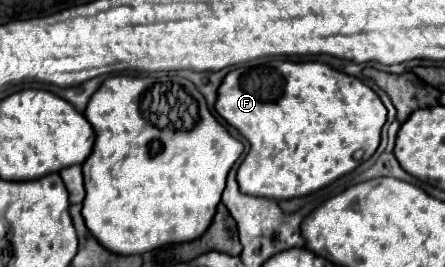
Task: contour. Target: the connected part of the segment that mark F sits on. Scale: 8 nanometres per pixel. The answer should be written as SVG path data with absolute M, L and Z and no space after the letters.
M260 58L234 68L224 78L224 84L220 84L216 112L250 142L250 150L236 174L240 190L248 192L248 196L272 196L274 200L306 196L352 172L376 152L386 122L384 104L362 80L322 62L290 62L280 58Z

